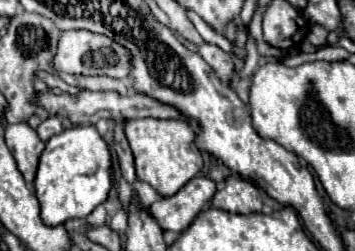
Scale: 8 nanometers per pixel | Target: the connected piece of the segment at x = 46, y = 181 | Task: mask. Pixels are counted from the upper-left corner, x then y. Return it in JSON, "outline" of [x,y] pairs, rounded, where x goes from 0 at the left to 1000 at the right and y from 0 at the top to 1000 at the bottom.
{"outline":[[[206,502],[194,518],[177,518],[172,534],[149,542],[110,637],[110,677],[99,701],[99,781],[115,813],[115,869],[132,900],[177,892],[194,869],[239,869],[262,845],[268,821],[290,813],[313,765],[318,717],[313,717],[313,606],[290,542],[273,526],[268,502]]]}

